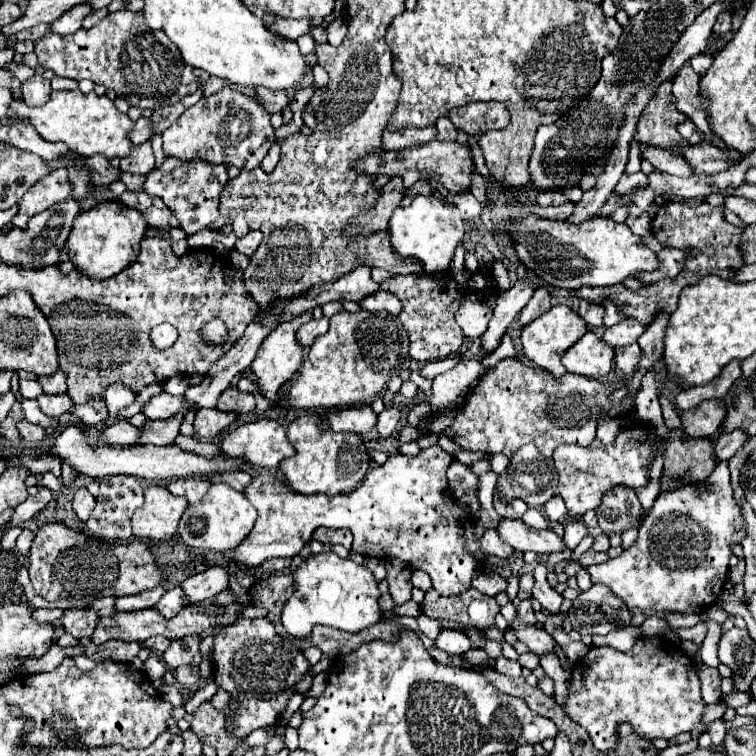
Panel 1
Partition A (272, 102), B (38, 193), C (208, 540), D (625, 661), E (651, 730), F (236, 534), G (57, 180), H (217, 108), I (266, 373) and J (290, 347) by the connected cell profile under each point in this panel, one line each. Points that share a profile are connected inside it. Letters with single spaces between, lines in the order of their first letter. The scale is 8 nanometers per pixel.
A
B G
C F
D E
H
I J

